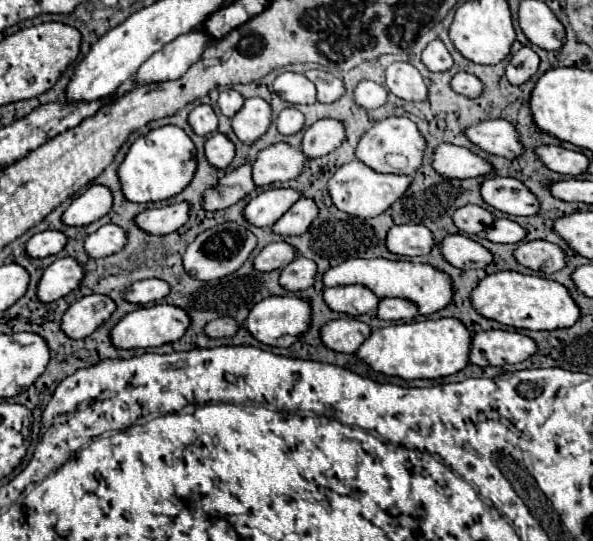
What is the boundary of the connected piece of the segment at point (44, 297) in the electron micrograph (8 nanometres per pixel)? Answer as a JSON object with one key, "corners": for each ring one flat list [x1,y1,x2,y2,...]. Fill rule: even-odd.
{"corners":[[61,258,45,268,43,278,37,284,37,298,45,304,67,296,79,286,83,268,73,258]]}

